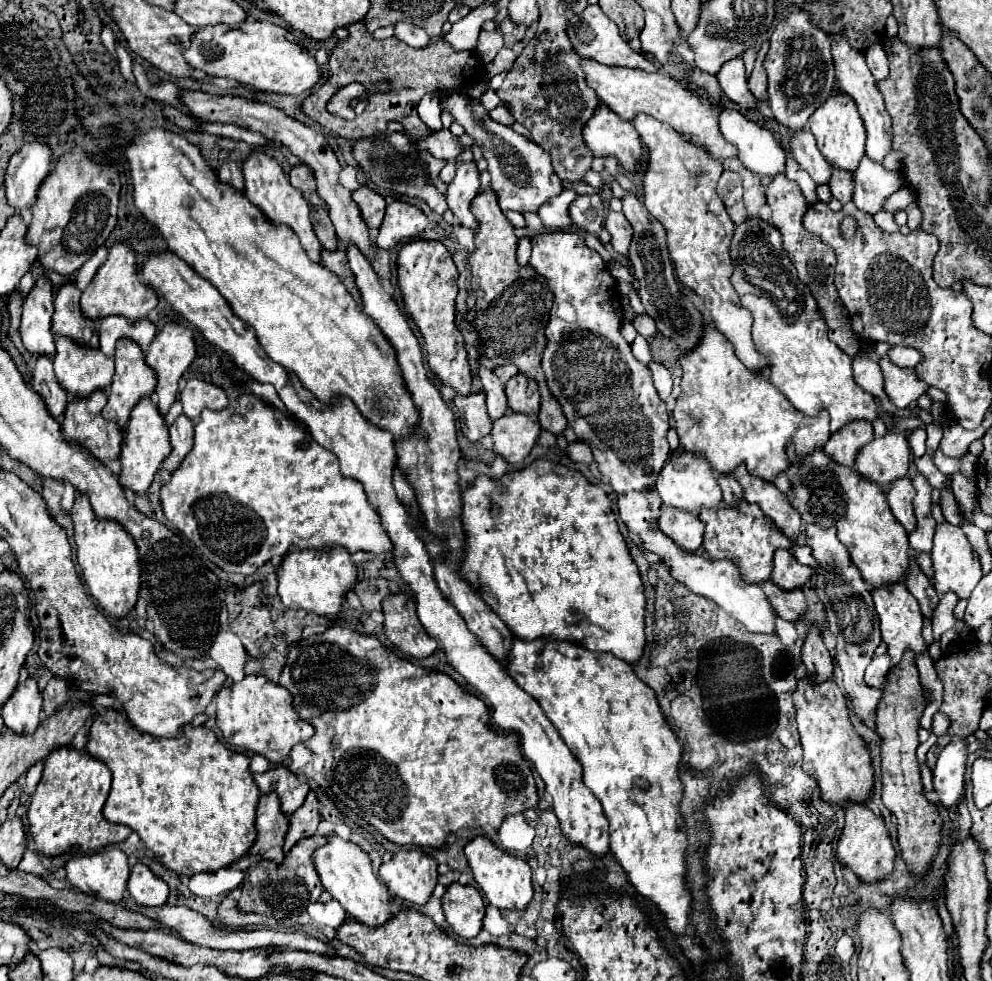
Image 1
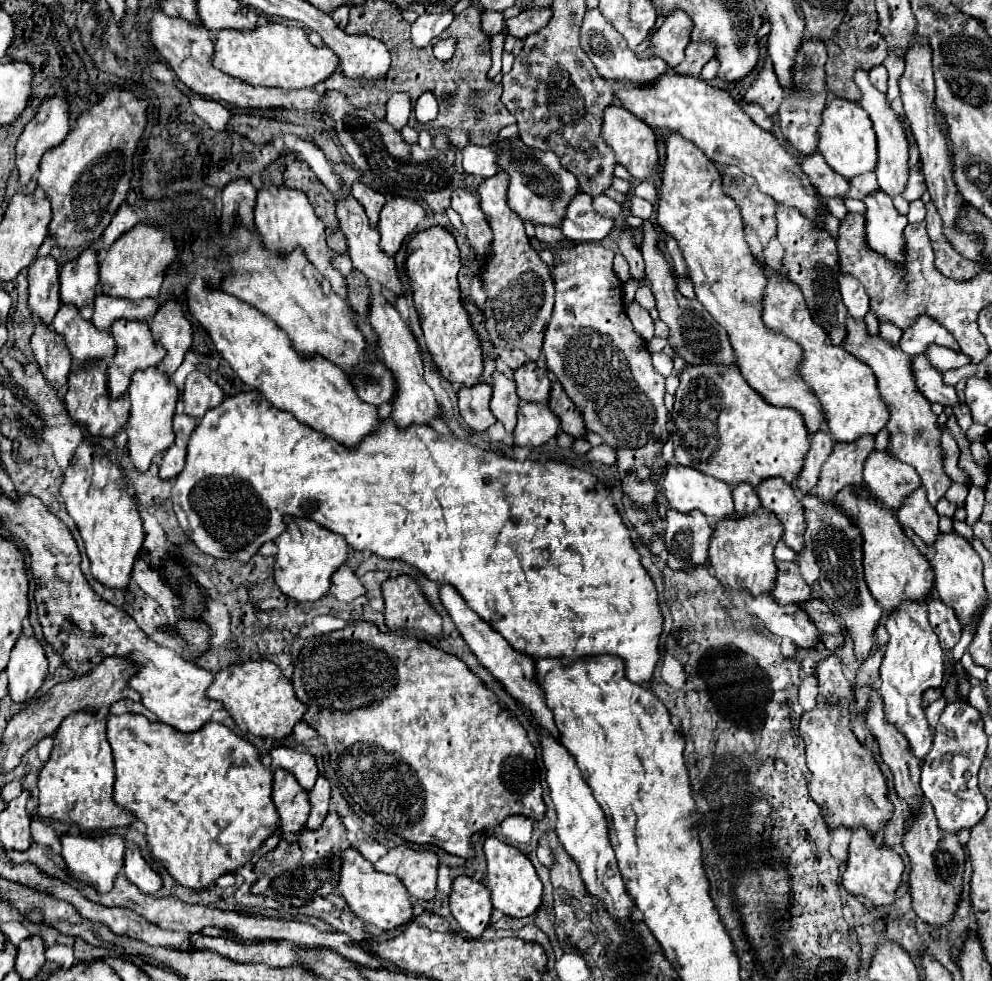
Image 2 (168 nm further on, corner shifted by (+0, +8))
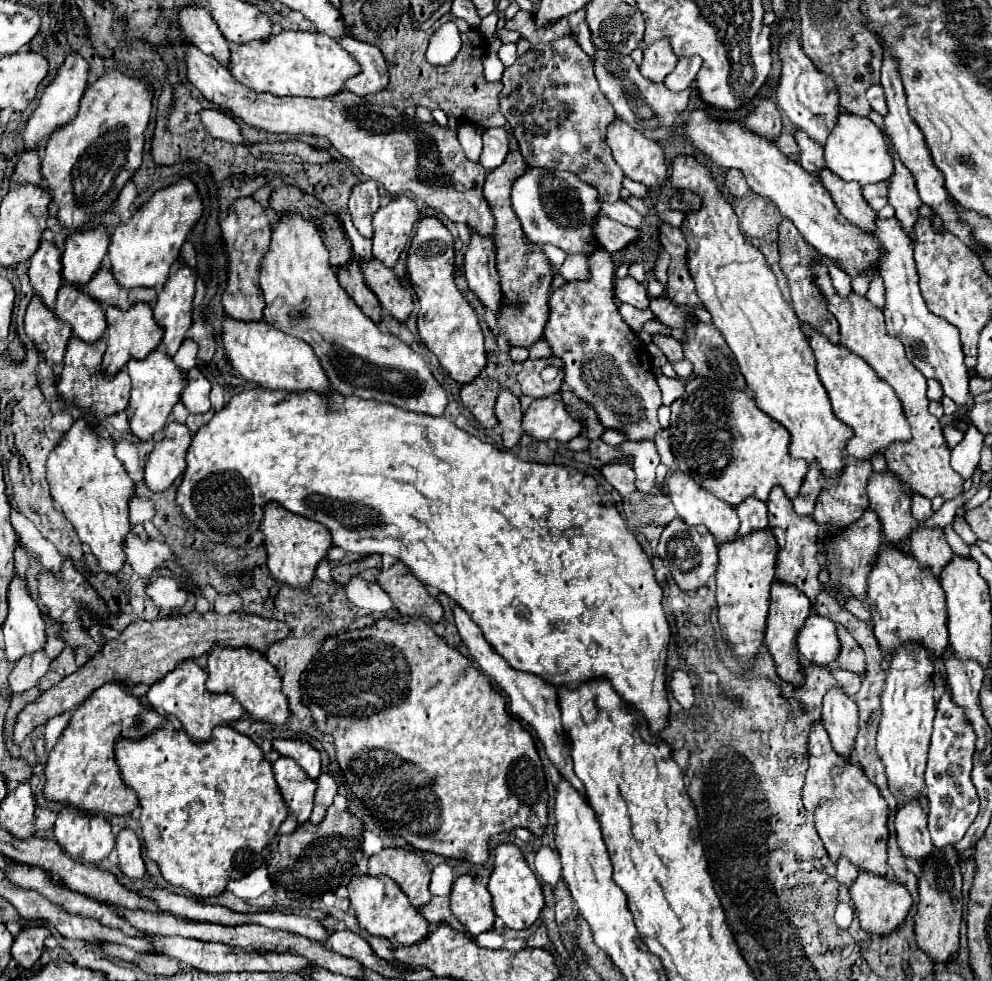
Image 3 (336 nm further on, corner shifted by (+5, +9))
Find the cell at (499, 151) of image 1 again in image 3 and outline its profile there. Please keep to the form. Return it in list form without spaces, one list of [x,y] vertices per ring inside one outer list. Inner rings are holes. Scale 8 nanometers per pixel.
[[[526,167],[526,171],[512,185],[512,209],[518,215],[526,237],[534,243],[552,243],[566,253],[584,255],[598,249],[592,233],[592,221],[600,211],[596,189],[580,181],[570,171]]]

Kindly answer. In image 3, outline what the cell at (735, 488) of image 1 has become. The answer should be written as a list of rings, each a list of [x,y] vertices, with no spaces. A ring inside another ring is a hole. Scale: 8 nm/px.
[[[746,497],[746,501],[736,507],[736,513],[740,517],[740,535],[768,527],[766,503],[758,501],[756,497]]]

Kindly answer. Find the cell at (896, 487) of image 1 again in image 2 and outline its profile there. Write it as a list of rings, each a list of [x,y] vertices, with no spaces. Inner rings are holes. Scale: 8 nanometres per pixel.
[[[919,488],[915,490],[915,494],[911,494],[911,498],[907,498],[907,506],[903,506],[903,510],[899,510],[897,520],[901,522],[901,526],[909,526],[929,548],[933,548],[937,536],[939,536],[939,516],[935,512],[935,508],[927,502],[925,490]]]

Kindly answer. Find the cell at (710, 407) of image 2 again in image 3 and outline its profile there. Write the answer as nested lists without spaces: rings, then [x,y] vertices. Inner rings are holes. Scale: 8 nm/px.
[[[690,377],[686,381],[684,395],[674,401],[672,419],[670,419],[670,439],[672,439],[672,455],[676,457],[676,465],[682,473],[690,475],[712,495],[722,497],[730,505],[738,505],[746,497],[758,497],[762,501],[768,499],[768,493],[774,485],[782,485],[784,493],[794,499],[802,485],[802,479],[808,471],[808,463],[802,459],[790,457],[790,433],[784,425],[772,421],[764,411],[760,411],[754,399],[744,389],[730,389],[724,385],[710,385],[704,377]]]

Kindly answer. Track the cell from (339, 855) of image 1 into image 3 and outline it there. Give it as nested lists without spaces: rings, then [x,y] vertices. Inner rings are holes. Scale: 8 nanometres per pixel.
[[[352,877],[352,881],[346,885],[346,891],[350,899],[350,909],[354,911],[360,927],[366,929],[370,935],[386,939],[396,937],[400,945],[414,945],[428,935],[428,921],[418,909],[410,905],[408,897],[402,893],[402,889],[398,889],[398,885],[394,885],[394,881],[390,881],[390,877]]]

